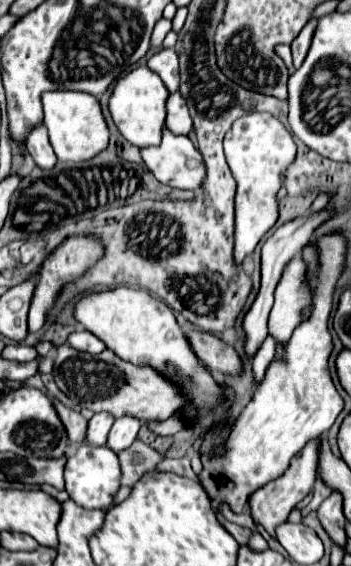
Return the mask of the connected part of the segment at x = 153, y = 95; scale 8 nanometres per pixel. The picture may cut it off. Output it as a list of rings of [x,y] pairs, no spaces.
[[[138,66],[116,82],[112,96],[108,100],[108,110],[112,114],[116,128],[128,142],[132,142],[138,148],[156,146],[162,138],[162,128],[166,120],[166,96],[168,90],[162,84],[160,76],[146,66]]]

